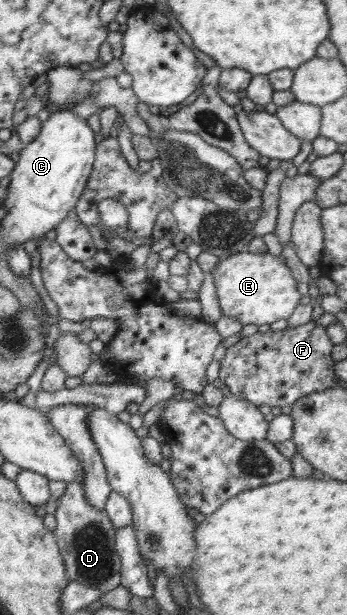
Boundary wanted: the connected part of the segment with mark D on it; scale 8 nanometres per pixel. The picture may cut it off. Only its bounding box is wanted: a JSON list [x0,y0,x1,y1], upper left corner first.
[55,482,121,594]

